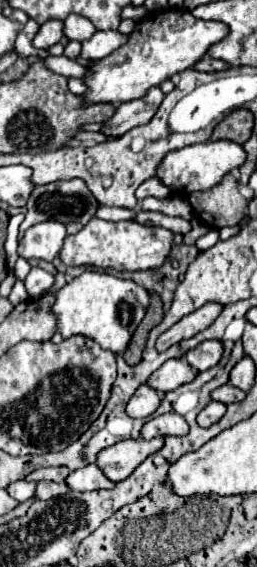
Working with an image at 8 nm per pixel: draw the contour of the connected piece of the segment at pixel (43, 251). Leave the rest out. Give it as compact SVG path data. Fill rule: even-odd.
M44 221L38 223L34 227L30 227L24 237L20 239L20 247L18 253L24 259L44 259L44 261L52 261L58 251L62 249L66 237L66 227L60 221Z

